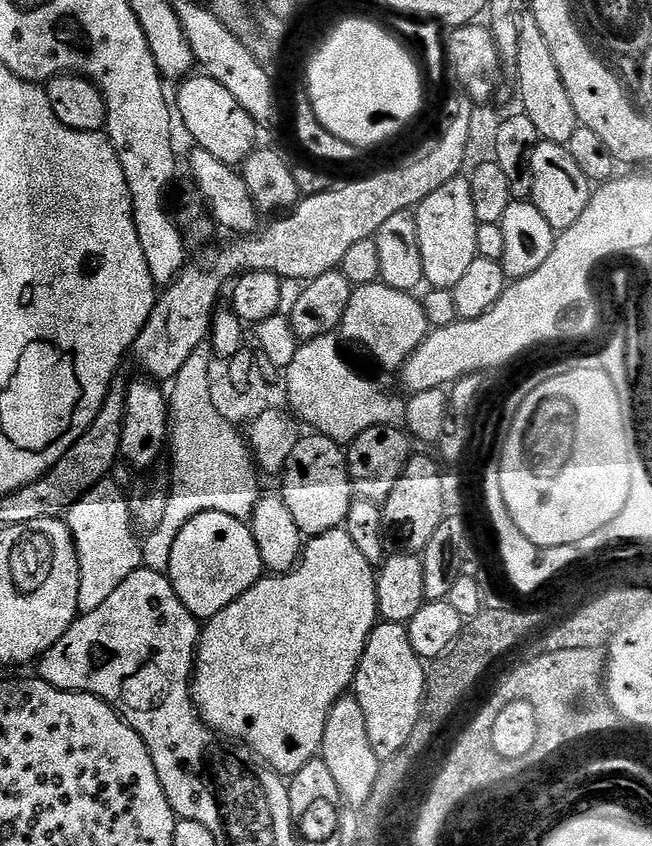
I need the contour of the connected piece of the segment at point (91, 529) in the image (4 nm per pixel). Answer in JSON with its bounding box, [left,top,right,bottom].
[66,482,145,613]

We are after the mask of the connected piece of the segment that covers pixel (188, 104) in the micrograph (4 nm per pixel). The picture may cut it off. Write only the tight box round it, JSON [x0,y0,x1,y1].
[174,74,258,166]

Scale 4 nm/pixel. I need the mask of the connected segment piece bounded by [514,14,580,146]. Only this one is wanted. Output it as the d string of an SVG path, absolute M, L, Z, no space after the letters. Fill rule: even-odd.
M531 14L519 17L518 60L514 73L516 73L516 88L520 91L520 104L524 107L521 108L522 114L530 118L530 122L534 122L541 141L549 140L567 146L574 130L580 127L580 120L574 114L570 94L566 94L562 74L558 74L558 66L550 54L550 45L542 35L542 30L538 30L538 22Z

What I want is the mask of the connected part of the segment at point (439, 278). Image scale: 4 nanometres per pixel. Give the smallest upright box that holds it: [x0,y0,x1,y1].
[414,176,478,289]

